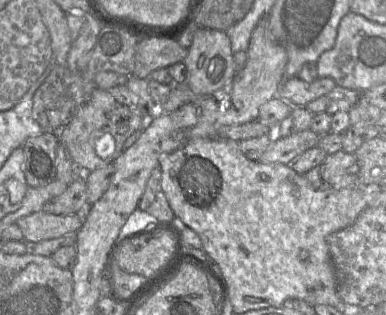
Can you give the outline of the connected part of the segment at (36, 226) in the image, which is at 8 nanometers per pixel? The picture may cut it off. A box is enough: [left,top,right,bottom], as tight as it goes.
[16,210,83,245]

